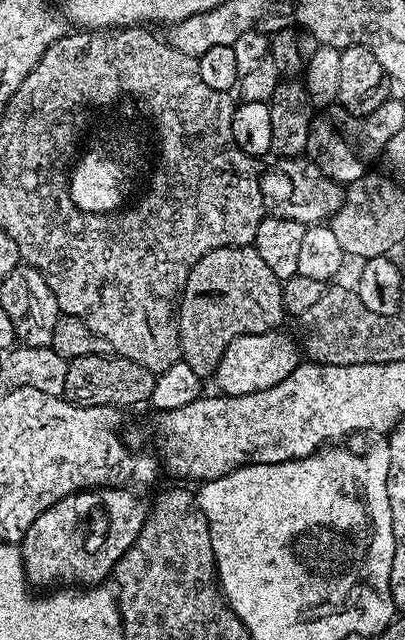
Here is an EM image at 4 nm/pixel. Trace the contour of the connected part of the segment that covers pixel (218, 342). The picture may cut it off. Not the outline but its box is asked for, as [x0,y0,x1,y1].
[176,245,284,379]

